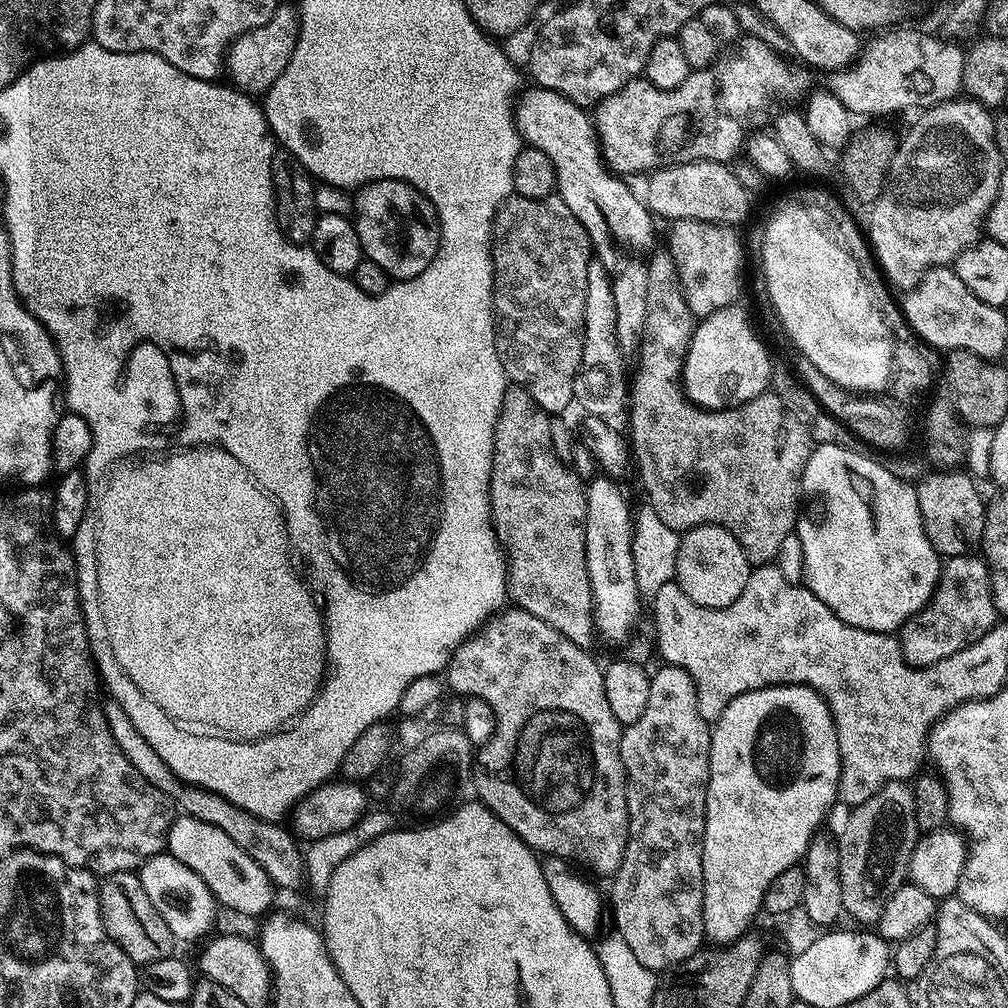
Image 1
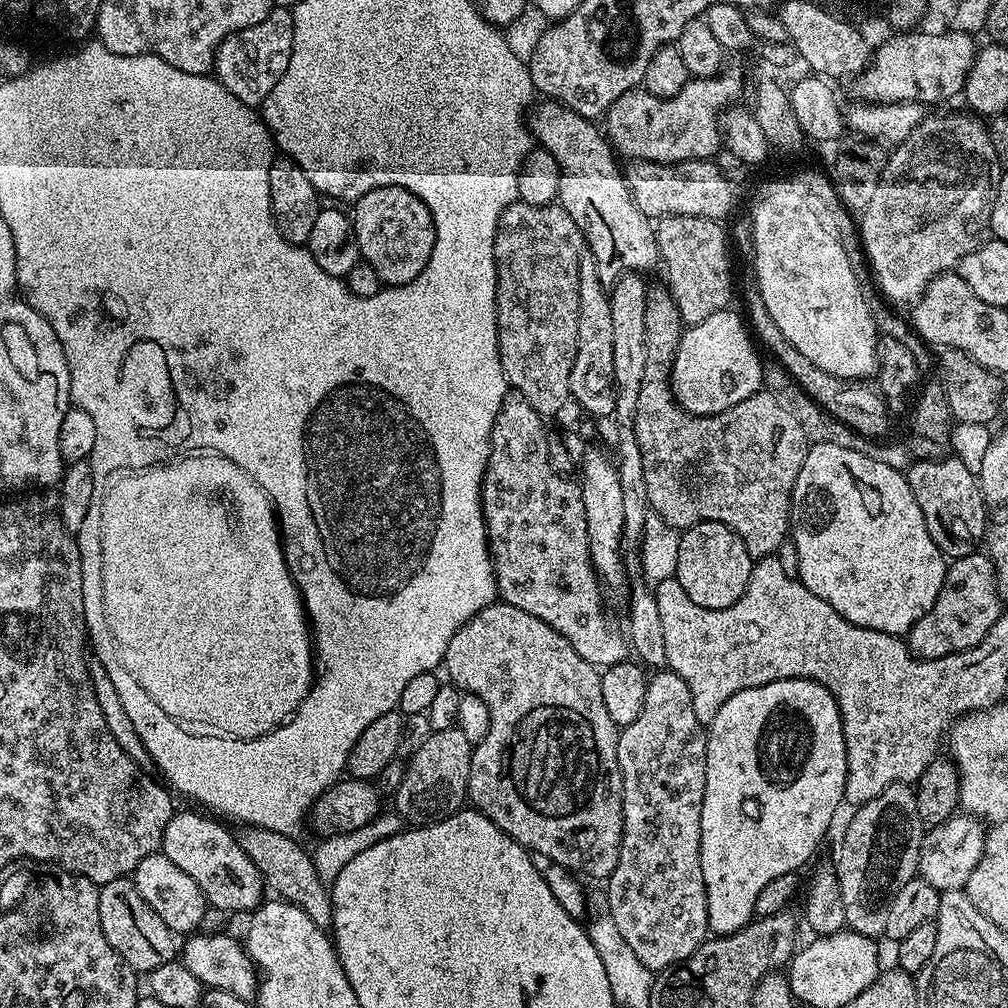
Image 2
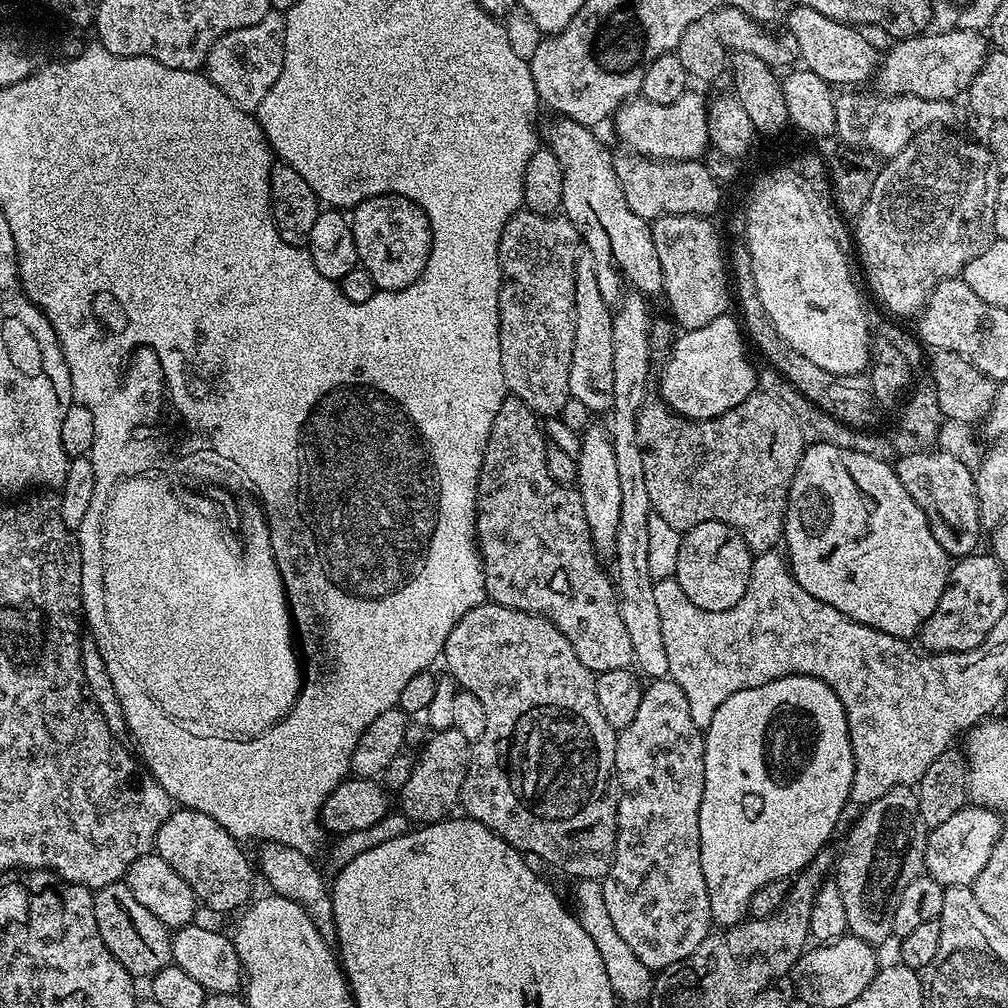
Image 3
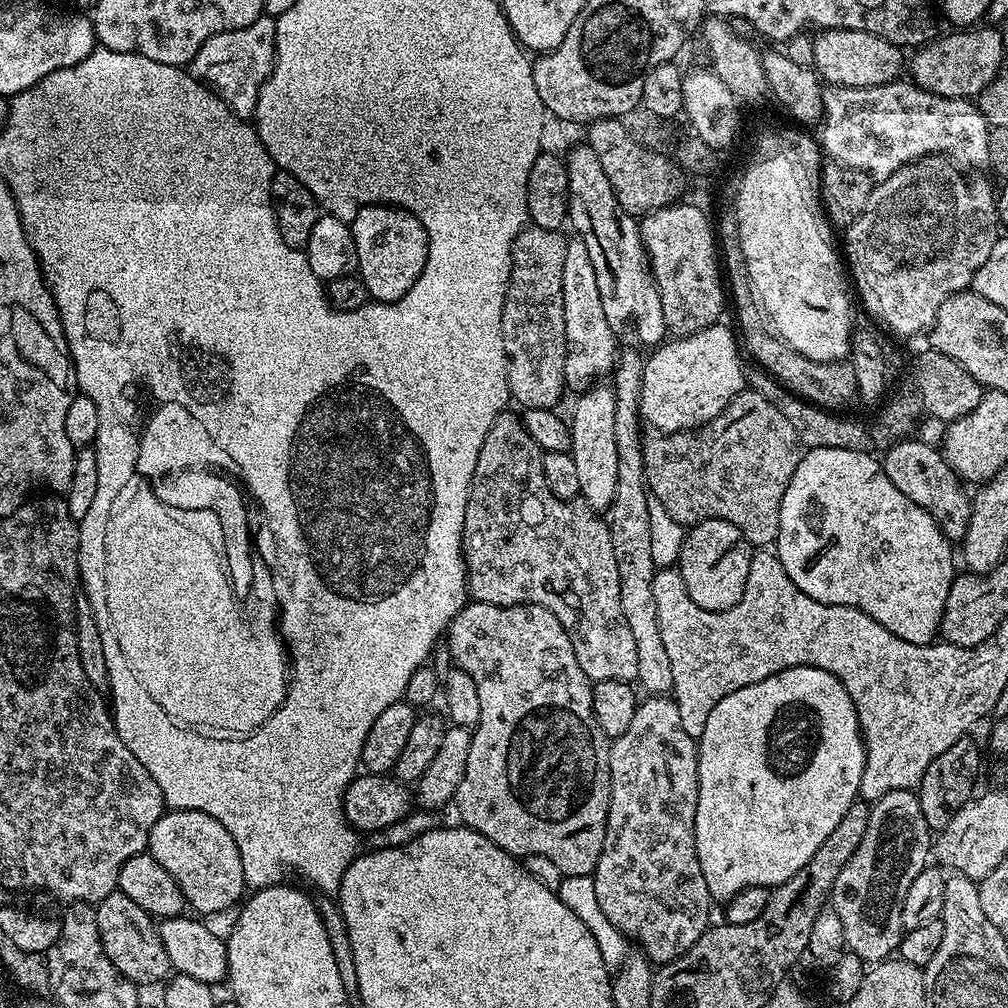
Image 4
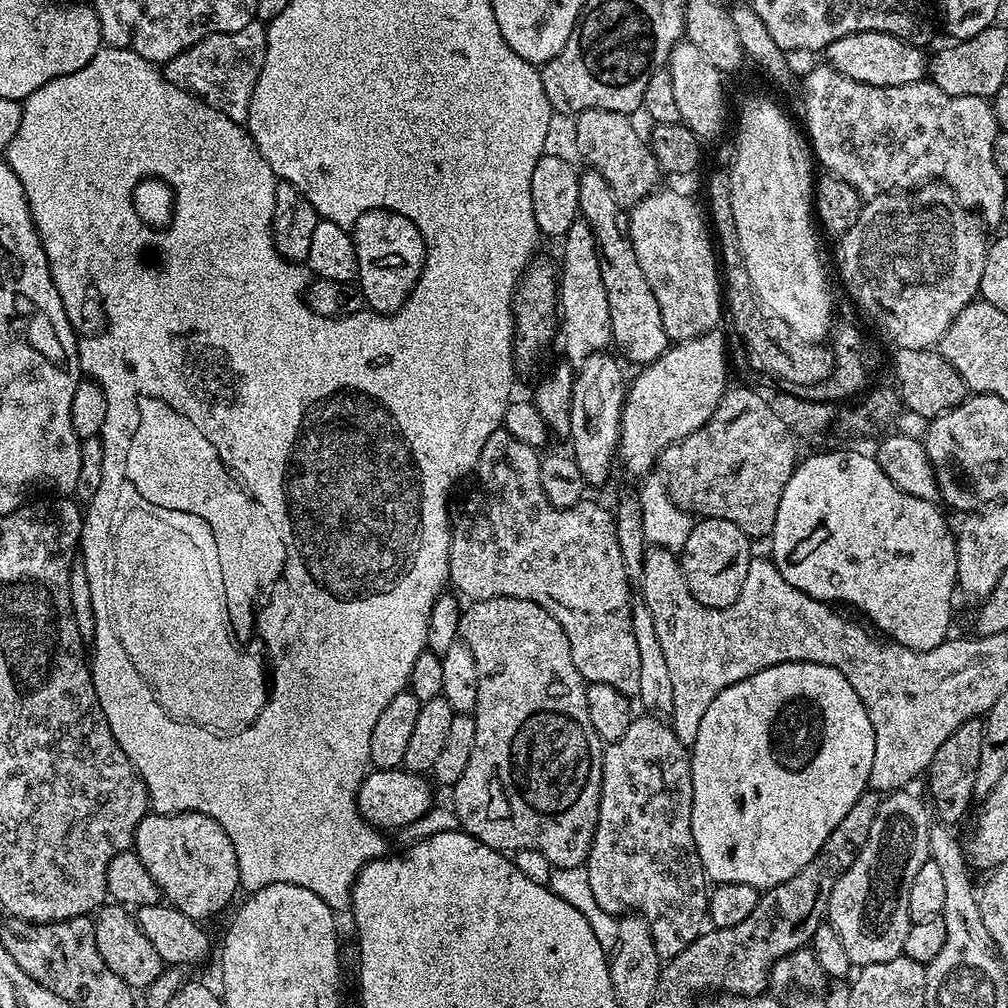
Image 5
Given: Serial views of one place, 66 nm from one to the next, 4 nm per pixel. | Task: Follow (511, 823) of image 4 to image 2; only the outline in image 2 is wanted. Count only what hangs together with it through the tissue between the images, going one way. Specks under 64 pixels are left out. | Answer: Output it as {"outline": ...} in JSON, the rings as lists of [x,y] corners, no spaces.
{"outline":[[[493,602],[477,612],[467,624],[456,632],[448,643],[448,649],[442,661],[443,671],[448,671],[447,678],[461,693],[469,692],[482,702],[486,702],[486,710],[490,710],[490,730],[486,730],[486,738],[472,750],[470,762],[470,778],[468,779],[468,800],[475,811],[480,812],[494,826],[498,826],[514,842],[518,842],[537,857],[545,856],[545,861],[560,864],[573,874],[581,877],[593,876],[600,882],[607,881],[618,866],[620,843],[624,837],[624,783],[618,766],[619,731],[606,705],[602,702],[602,682],[600,672],[590,662],[586,662],[570,646],[570,642],[558,630],[554,630],[542,618],[534,618],[534,614],[526,614],[526,610],[518,610],[518,606],[510,606],[503,602]]]}

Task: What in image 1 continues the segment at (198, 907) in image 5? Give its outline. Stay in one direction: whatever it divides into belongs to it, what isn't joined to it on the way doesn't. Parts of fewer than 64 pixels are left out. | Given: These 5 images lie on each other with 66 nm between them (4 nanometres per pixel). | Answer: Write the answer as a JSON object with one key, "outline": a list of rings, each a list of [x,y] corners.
{"outline":[[[177,815],[168,827],[166,851],[178,858],[182,866],[190,866],[190,870],[206,882],[221,909],[229,908],[238,914],[260,918],[268,907],[273,907],[274,885],[266,870],[218,826],[187,815]]]}

